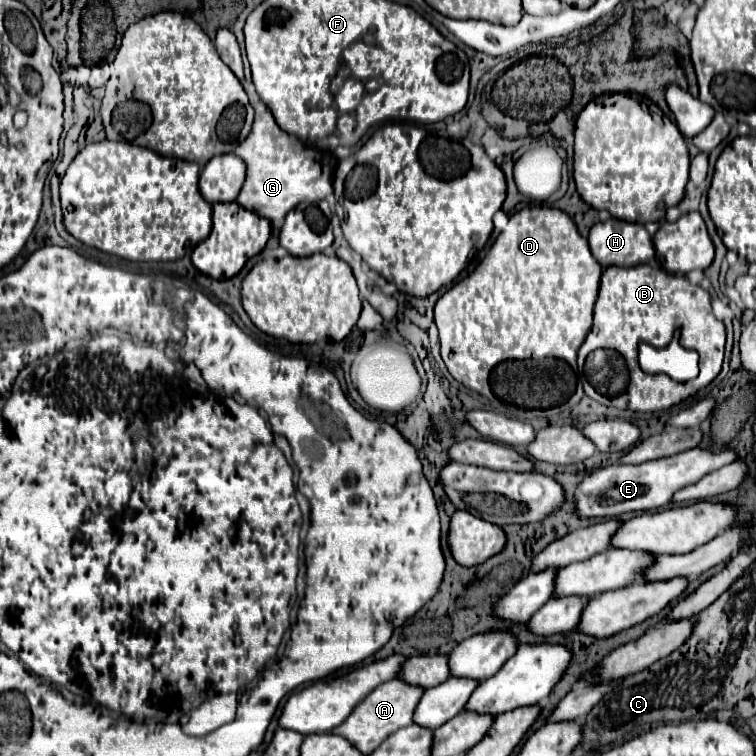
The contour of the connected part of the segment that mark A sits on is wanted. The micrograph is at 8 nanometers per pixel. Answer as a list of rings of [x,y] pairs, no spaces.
[[[392,679],[384,685],[378,685],[352,713],[350,717],[338,725],[338,729],[332,729],[334,733],[348,737],[362,753],[370,755],[388,735],[392,735],[396,729],[402,729],[406,725],[414,723],[414,709],[424,693],[424,687],[408,685],[406,681]]]

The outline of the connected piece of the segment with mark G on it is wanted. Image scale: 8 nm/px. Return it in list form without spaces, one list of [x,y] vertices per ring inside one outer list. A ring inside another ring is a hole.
[[[262,113],[254,117],[248,137],[234,151],[246,163],[246,183],[238,195],[238,203],[260,217],[266,217],[274,229],[284,223],[284,217],[290,209],[307,201],[317,203],[332,189],[332,175],[336,169],[336,155],[330,151],[318,151],[304,145],[298,137],[282,131],[272,113]]]

